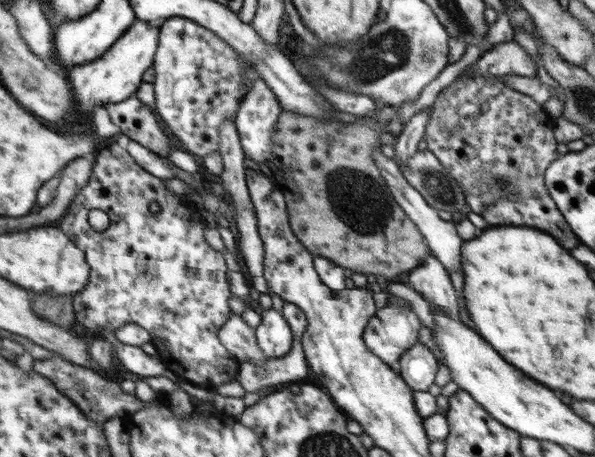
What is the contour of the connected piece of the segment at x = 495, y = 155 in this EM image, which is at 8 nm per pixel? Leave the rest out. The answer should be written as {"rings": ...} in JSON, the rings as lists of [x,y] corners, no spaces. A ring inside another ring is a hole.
{"rings":[[[471,67],[445,87],[435,99],[427,121],[424,138],[427,150],[442,163],[451,177],[458,183],[465,195],[467,206],[473,213],[481,215],[493,225],[531,225],[535,229],[563,239],[563,247],[573,249],[579,245],[579,239],[573,237],[573,229],[567,225],[566,218],[553,203],[545,182],[545,173],[550,163],[557,157],[557,142],[554,135],[555,121],[543,111],[529,95],[517,92],[505,82],[503,76],[481,76]]]}

